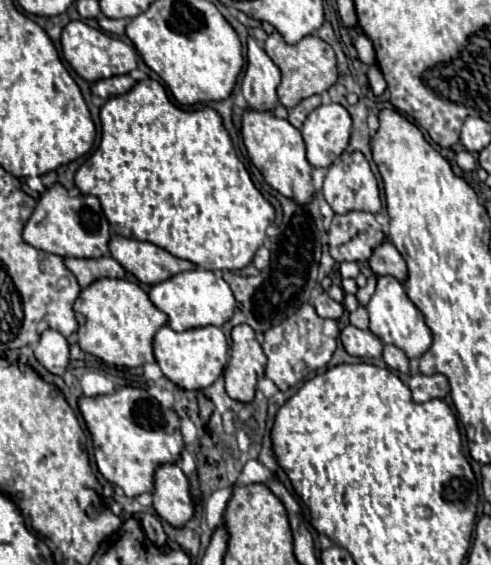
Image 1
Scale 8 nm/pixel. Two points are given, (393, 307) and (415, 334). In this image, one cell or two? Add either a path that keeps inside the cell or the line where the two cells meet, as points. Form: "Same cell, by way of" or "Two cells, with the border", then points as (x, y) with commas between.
Same cell, by way of (415, 330)

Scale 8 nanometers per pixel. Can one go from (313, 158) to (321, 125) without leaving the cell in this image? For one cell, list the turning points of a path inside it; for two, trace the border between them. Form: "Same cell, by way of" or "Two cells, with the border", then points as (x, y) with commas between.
Same cell, by way of (313, 151)

